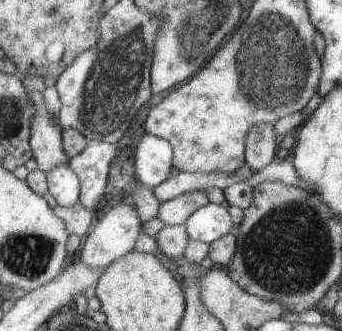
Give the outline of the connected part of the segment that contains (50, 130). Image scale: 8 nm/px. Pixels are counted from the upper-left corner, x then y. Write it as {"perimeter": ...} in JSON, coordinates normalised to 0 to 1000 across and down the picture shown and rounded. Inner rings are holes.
{"perimeter":[[[96,275],[85,284],[105,320],[96,402],[88,411],[96,477],[123,520],[146,526],[170,502],[187,502],[205,489],[202,468],[184,438],[187,387],[164,363],[164,350],[146,338],[126,278]]]}

